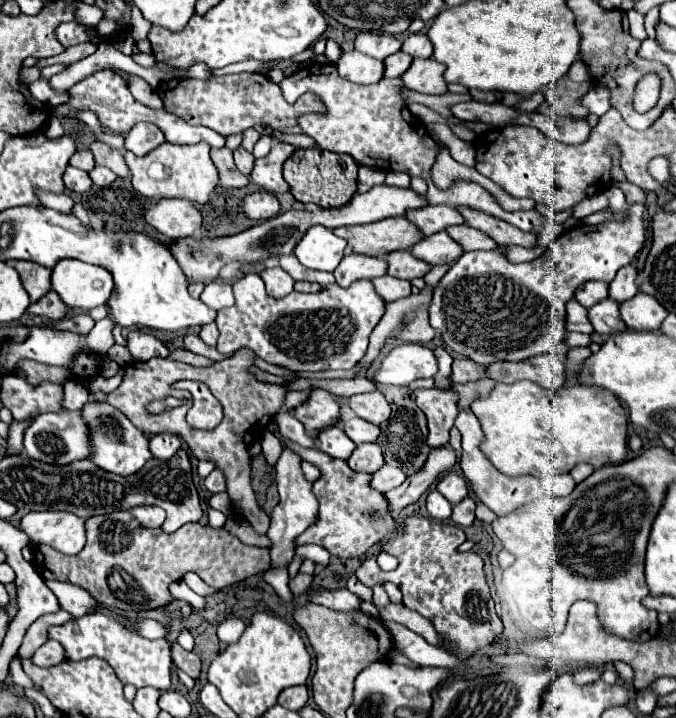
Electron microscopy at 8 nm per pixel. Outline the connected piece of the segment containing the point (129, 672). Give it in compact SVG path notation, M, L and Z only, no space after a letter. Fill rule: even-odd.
M97 612L83 618L73 618L63 626L53 626L49 630L49 638L61 642L67 660L85 660L89 656L99 656L107 660L115 668L123 684L133 684L137 688L153 686L161 692L171 688L171 644L167 640L149 640L133 634L105 614Z

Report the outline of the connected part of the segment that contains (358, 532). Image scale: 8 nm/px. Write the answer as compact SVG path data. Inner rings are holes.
M277 425L273 428L273 433L286 447L295 450L303 460L315 464L323 474L313 484L313 492L319 500L319 520L313 526L309 526L309 530L305 530L295 540L295 548L299 548L303 544L317 544L317 546L323 546L333 556L359 558L371 546L375 546L377 542L381 542L397 532L397 524L387 510L385 496L369 486L369 480L371 480L369 474L353 472L345 460L331 458L331 456L323 454L321 450L301 448L298 444L285 440Z

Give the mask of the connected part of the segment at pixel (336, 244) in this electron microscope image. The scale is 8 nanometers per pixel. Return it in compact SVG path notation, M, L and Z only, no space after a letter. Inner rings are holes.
M313 226L297 244L295 256L307 268L333 272L345 256L345 246L347 242L335 236L329 228Z

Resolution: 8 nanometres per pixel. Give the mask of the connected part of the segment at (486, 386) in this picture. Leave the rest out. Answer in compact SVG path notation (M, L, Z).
M481 378L477 382L465 382L465 384L455 384L455 394L459 396L459 406L469 408L471 402L483 394L487 394L493 388L495 382L489 378Z

